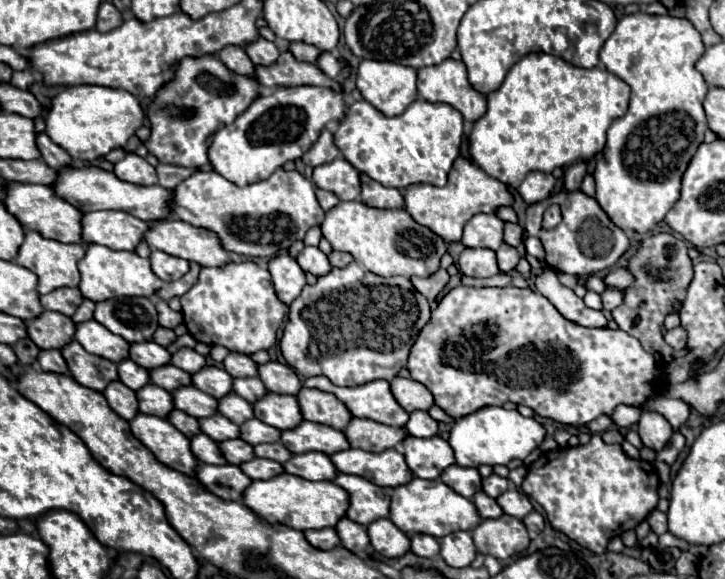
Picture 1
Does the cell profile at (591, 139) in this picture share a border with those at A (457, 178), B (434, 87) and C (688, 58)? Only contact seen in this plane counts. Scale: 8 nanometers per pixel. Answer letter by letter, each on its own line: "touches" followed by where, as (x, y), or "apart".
A: touches (488, 173)
B: touches (484, 112)
C: touches (628, 102)

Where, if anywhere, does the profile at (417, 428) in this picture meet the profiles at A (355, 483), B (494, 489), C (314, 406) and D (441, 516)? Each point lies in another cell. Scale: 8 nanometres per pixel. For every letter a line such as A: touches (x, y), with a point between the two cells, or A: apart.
A: apart
B: apart
C: apart
D: apart

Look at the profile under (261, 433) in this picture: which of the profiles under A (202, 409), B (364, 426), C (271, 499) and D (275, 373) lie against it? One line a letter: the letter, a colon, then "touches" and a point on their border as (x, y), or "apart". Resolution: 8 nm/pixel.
A: apart
B: apart
C: apart
D: apart

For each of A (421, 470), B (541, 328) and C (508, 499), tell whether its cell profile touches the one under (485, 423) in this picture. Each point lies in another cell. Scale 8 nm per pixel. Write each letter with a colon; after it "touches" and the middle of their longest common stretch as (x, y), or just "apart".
A: touches (452, 449)
B: touches (478, 409)
C: apart

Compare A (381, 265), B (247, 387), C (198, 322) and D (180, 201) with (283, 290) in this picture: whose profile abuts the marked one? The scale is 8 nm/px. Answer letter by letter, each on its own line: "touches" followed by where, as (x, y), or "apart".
A: apart
B: apart
C: touches (274, 287)
D: touches (276, 254)

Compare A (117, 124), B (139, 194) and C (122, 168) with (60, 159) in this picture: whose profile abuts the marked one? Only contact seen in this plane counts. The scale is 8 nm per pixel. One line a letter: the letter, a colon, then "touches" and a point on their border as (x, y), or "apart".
A: touches (61, 147)
B: touches (67, 166)
C: apart

